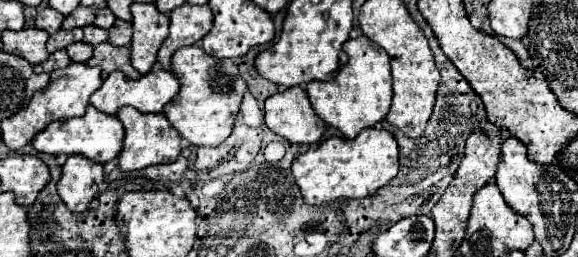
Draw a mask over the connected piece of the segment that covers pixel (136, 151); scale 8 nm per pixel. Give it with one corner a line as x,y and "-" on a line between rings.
122,108
118,114
120,122
126,128
126,138
124,138
124,148
118,156
120,168
122,170
142,170
154,164
170,164
180,156
180,134
172,128
168,118
158,112
158,114
144,114
138,112
136,108

